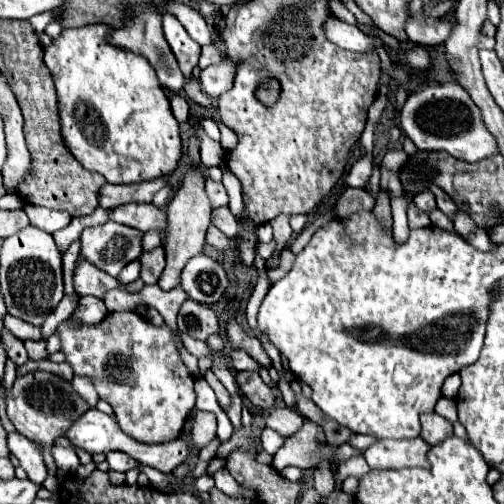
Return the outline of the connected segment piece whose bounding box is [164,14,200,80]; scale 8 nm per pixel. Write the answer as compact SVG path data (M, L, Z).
M164 14L164 34L180 64L184 78L190 80L192 68L198 64L198 58L200 58L200 44L188 36L184 26L172 14Z

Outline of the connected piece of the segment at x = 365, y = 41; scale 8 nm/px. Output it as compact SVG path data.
M332 14L324 22L324 34L330 42L334 42L340 48L354 50L354 52L368 52L368 50L376 52L376 46L368 34L364 34L356 26L346 24L344 20L340 20L336 16L332 18Z

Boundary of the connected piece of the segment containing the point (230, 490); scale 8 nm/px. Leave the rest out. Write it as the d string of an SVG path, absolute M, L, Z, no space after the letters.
M224 468L216 470L216 472L214 472L214 480L216 480L216 488L222 490L224 494L228 494L228 496L240 494L240 486L236 486L236 482L234 482L234 478L230 476L228 470L224 470Z

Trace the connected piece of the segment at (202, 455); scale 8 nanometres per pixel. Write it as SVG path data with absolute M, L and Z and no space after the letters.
M216 436L208 446L204 446L204 448L198 452L198 458L200 458L200 460L212 460L212 458L216 456L216 450L220 448L220 444L222 444L222 442L220 442L220 438Z

